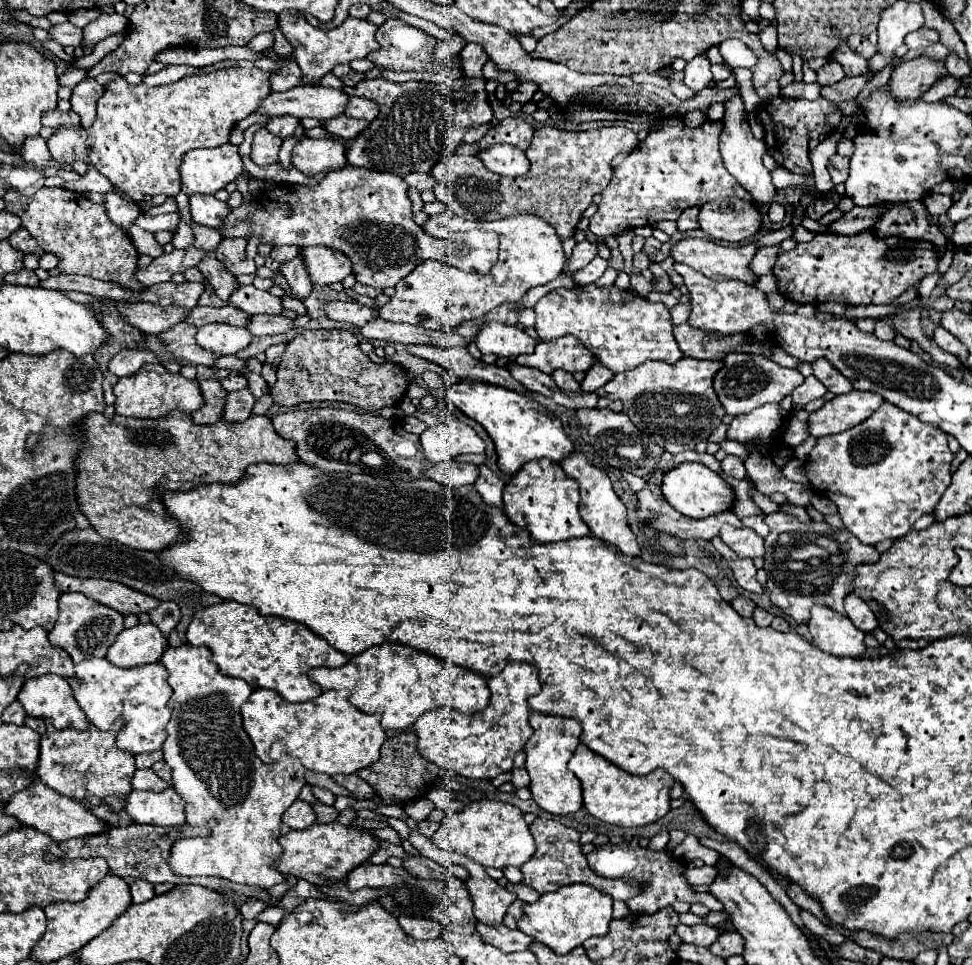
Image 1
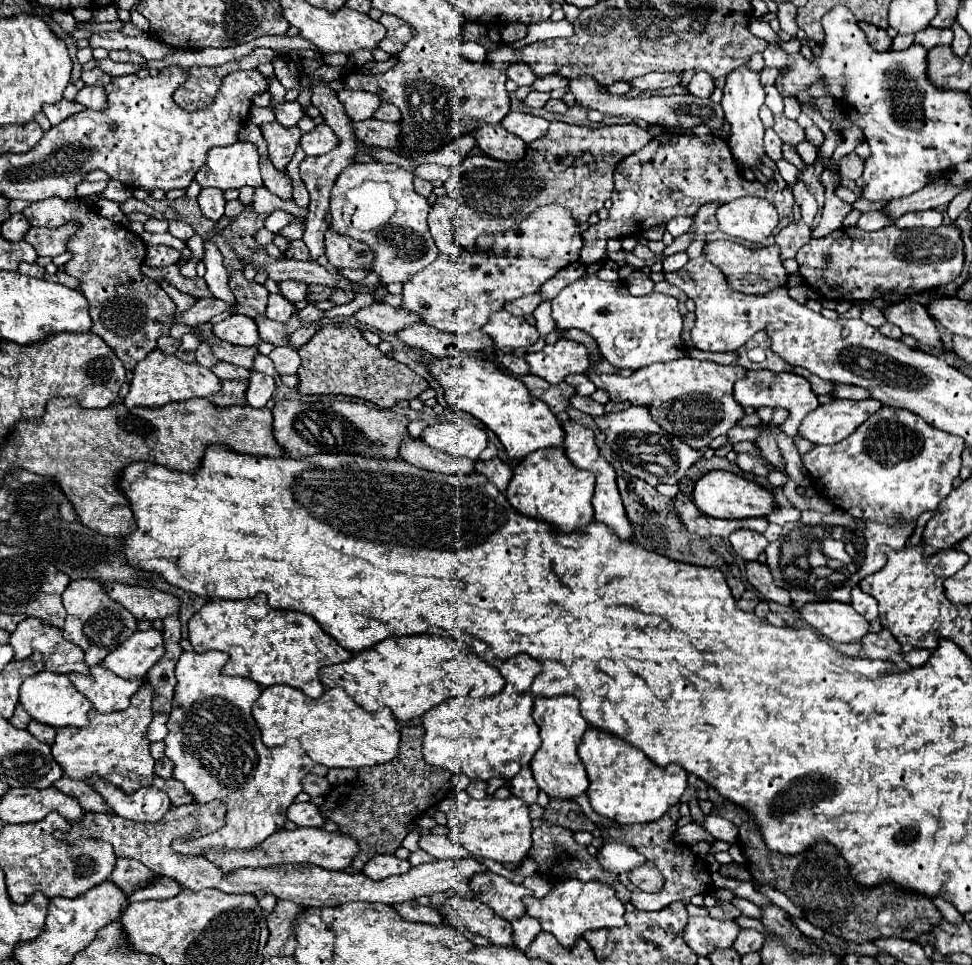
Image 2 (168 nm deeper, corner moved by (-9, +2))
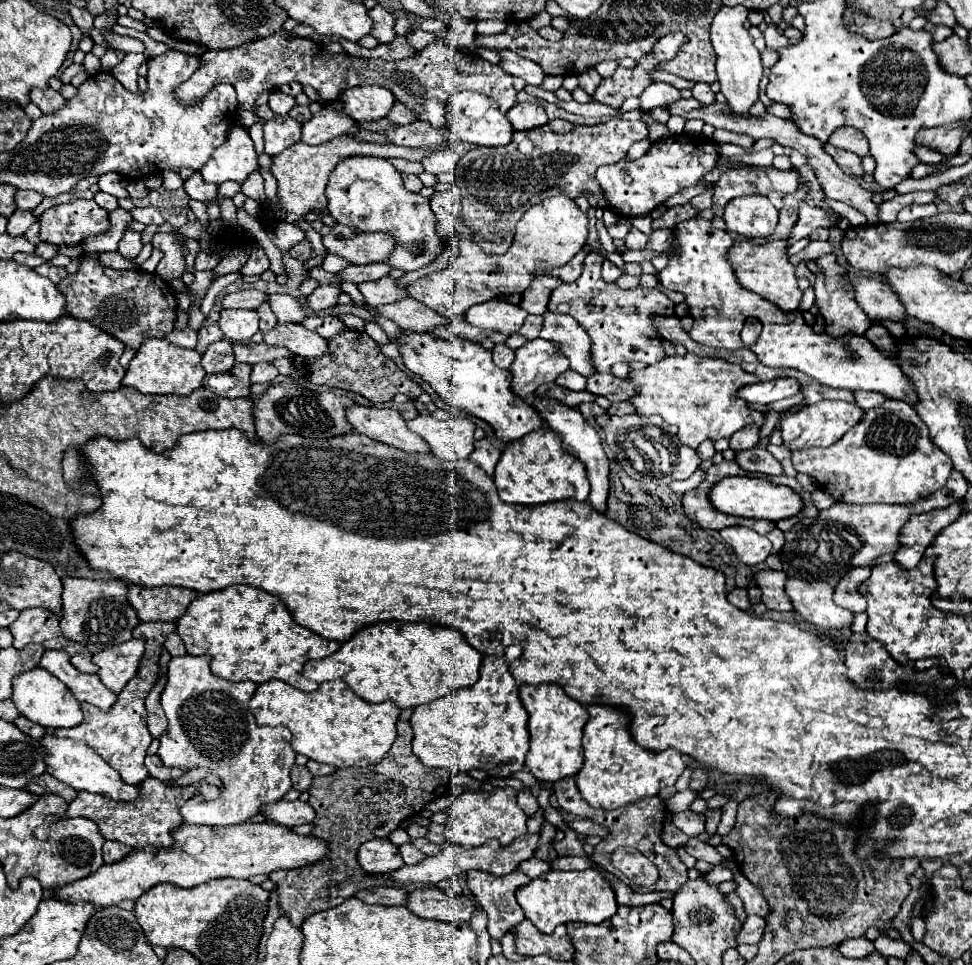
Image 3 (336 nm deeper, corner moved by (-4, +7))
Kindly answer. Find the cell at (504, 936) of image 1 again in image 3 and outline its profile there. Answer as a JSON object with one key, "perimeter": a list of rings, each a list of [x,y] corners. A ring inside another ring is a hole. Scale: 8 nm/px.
{"perimeter":[[[438,888],[408,892],[406,908],[420,918],[442,922],[466,922],[474,914],[474,904],[466,896],[450,896]]]}

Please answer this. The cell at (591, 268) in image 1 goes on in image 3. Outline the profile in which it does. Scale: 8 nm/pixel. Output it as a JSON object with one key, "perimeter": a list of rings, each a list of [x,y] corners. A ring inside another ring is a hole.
{"perimeter":[[[604,260],[604,266],[602,266],[602,278],[604,278],[606,282],[616,282],[620,274],[622,274],[620,268],[616,268],[612,262]]]}

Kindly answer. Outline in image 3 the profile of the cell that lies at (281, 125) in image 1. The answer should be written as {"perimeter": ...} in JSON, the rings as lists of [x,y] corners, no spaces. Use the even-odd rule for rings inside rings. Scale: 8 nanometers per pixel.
{"perimeter":[[[272,92],[272,96],[268,98],[268,106],[274,114],[288,114],[294,104],[296,104],[294,96],[288,96],[282,92]]]}

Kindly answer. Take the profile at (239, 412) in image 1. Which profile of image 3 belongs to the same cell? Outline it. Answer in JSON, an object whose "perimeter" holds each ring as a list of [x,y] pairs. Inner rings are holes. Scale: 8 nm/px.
{"perimeter":[[[260,362],[256,366],[252,366],[252,384],[254,382],[272,382],[278,376],[278,370],[272,368],[272,362]]]}

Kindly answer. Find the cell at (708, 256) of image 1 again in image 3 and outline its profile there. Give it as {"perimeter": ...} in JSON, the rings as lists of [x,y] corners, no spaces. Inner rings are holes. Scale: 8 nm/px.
{"perimeter":[[[748,240],[736,242],[730,248],[728,262],[734,268],[734,274],[738,282],[750,290],[760,294],[762,298],[770,300],[784,312],[798,312],[800,310],[800,300],[802,300],[802,290],[798,288],[794,266],[788,260],[788,242],[786,240],[772,240],[766,244],[752,244]]]}

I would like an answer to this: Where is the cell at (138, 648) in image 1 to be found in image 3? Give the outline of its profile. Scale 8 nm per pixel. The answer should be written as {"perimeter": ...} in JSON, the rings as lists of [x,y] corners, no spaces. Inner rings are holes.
{"perimeter":[[[132,638],[124,644],[94,654],[92,660],[100,668],[98,678],[102,680],[102,684],[118,694],[122,692],[124,684],[136,676],[142,654],[144,654],[144,640]]]}

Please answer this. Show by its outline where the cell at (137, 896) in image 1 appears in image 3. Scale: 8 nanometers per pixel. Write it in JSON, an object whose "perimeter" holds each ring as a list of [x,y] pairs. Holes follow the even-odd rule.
{"perimeter":[[[106,840],[104,842],[104,862],[108,862],[108,864],[128,856],[128,852],[132,852],[132,848],[128,848],[122,842],[116,842],[116,840]]]}

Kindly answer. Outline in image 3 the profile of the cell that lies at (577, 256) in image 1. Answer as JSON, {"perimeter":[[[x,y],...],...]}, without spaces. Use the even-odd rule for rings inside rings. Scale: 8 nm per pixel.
{"perimeter":[[[548,276],[534,278],[532,284],[522,292],[522,300],[518,306],[522,310],[526,310],[528,314],[544,314],[546,306],[548,306],[548,296],[558,284],[560,284],[560,280],[554,280]]]}

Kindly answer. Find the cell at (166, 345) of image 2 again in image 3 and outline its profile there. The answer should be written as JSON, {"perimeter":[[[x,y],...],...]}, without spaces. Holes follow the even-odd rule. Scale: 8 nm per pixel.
{"perimeter":[[[186,326],[186,328],[182,328],[182,330],[174,328],[174,330],[166,336],[166,340],[170,340],[170,342],[176,344],[176,346],[194,348],[194,346],[196,346],[196,330],[190,328],[190,326]]]}

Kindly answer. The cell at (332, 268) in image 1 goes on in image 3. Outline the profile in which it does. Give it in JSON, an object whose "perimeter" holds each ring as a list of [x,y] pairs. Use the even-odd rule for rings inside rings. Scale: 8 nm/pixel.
{"perimeter":[[[336,224],[332,228],[332,232],[328,236],[322,238],[324,242],[324,248],[330,252],[330,254],[338,254],[346,260],[350,260],[352,264],[372,264],[372,262],[384,262],[388,260],[388,256],[394,252],[396,248],[396,240],[390,236],[390,234],[384,234],[384,232],[362,232],[362,230],[352,230],[350,226],[340,226]]]}

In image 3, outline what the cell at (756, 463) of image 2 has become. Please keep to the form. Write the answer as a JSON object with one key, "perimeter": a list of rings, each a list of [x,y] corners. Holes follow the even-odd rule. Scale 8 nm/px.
{"perimeter":[[[750,448],[736,454],[736,462],[746,472],[758,472],[766,476],[782,476],[782,464],[764,448]]]}

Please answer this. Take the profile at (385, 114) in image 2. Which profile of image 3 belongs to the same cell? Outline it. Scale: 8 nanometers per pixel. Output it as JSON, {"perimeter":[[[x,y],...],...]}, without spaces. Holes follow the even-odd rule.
{"perimeter":[[[396,102],[394,104],[394,108],[392,108],[392,112],[388,114],[388,118],[392,120],[392,122],[396,122],[396,124],[412,124],[412,122],[416,122],[418,118],[416,118],[416,114],[412,114],[404,104],[400,104],[400,102]]]}

